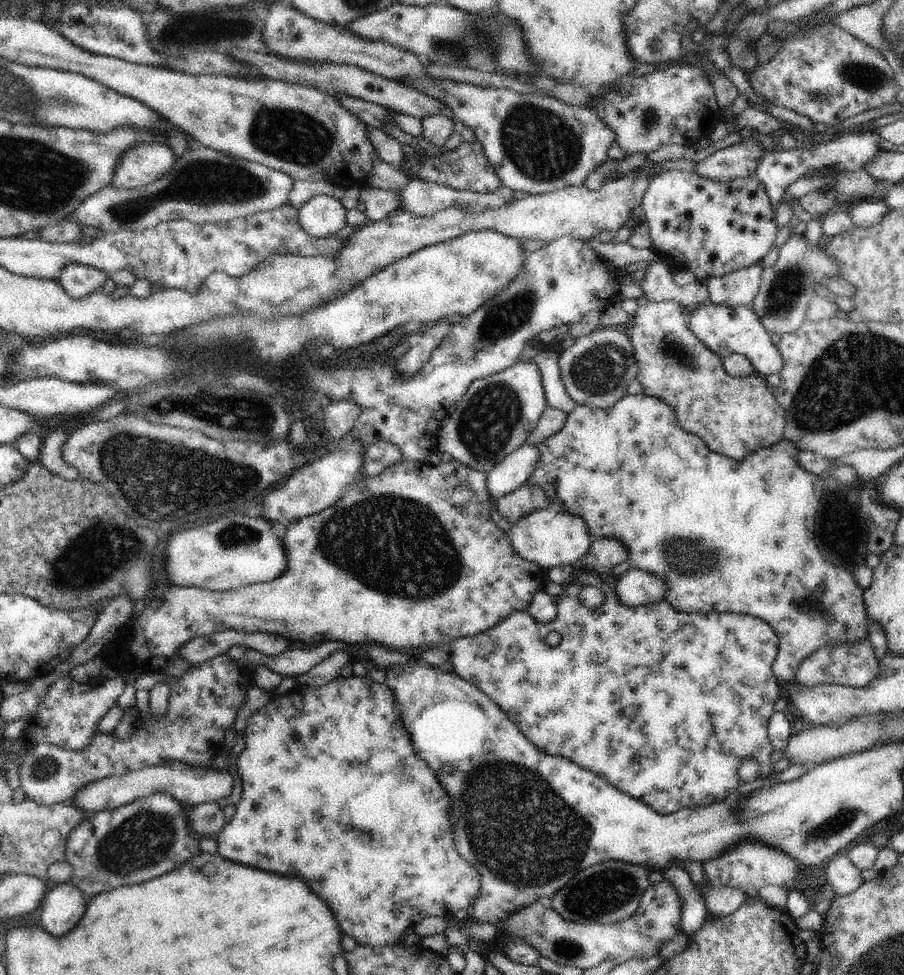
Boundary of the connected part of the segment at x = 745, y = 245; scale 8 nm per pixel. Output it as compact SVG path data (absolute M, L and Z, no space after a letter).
M676 169L662 170L650 181L641 205L651 236L651 247L670 272L692 272L695 281L705 287L710 281L758 265L776 247L777 209L772 206L765 184L756 176L734 180L714 180Z

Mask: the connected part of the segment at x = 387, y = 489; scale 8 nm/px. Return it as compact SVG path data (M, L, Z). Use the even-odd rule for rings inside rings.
M452 459L452 462L441 462L439 465L431 465L427 460L426 461L406 461L402 463L398 463L392 465L390 468L387 468L384 472L381 472L378 476L375 477L364 477L361 481L354 486L354 490L348 494L348 496L341 496L338 498L334 504L330 504L330 506L326 507L322 512L316 513L315 515L310 515L304 517L302 520L292 524L288 527L288 532L286 532L285 537L283 540L283 548L286 549L287 554L287 567L285 571L280 575L277 576L274 580L266 581L263 583L254 583L248 586L238 587L236 590L230 589L226 592L220 591L209 591L206 589L199 589L196 587L170 587L169 590L166 590L160 596L160 598L154 598L154 600L148 600L146 607L140 615L135 620L128 622L125 624L124 628L120 630L120 634L115 636L113 641L110 641L106 646L104 646L103 650L100 652L100 655L103 656L106 660L106 664L112 664L114 666L114 670L118 670L119 674L122 675L125 670L128 668L133 667L135 665L140 667L140 674L150 674L151 673L158 673L158 672L167 672L167 673L175 673L177 670L185 664L185 659L181 658L178 650L184 646L184 644L188 644L192 638L196 638L196 636L204 636L204 638L212 638L212 634L214 632L224 632L224 630L232 629L232 630L242 630L242 632L248 633L251 635L252 633L268 633L268 634L276 634L276 636L282 636L282 638L286 638L290 642L290 644L294 644L296 646L316 646L323 642L330 642L330 640L338 640L338 642L351 642L352 644L366 644L369 642L370 644L377 644L382 645L383 647L392 647L392 648L418 648L418 646L434 646L434 644L450 644L450 642L454 642L454 640L458 640L458 638L462 638L462 636L474 636L474 634L480 634L480 632L486 632L486 630L490 630L494 628L496 624L500 624L502 620L506 620L508 616L510 616L513 612L516 611L526 611L531 603L532 597L538 592L539 590L545 590L546 585L546 572L542 570L539 564L535 562L523 559L516 549L512 546L512 541L509 539L509 536L503 532L501 529L496 527L494 521L490 518L490 510L493 508L494 504L488 494L487 488L485 487L487 479L487 472L484 471L477 471L465 464L462 464L460 461L456 459Z

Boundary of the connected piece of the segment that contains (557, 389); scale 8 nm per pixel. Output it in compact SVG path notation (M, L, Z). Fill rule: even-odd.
M544 350L537 353L532 359L542 374L542 387L547 406L560 409L567 414L575 409L577 403L567 393L558 364L559 354L554 350Z

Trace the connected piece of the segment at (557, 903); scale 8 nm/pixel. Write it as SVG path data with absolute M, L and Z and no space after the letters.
M606 861L592 865L590 868L580 871L571 878L556 894L548 901L549 905L569 923L581 925L611 925L630 918L639 908L644 892L650 886L650 873L652 869L647 866L633 865L624 861Z

